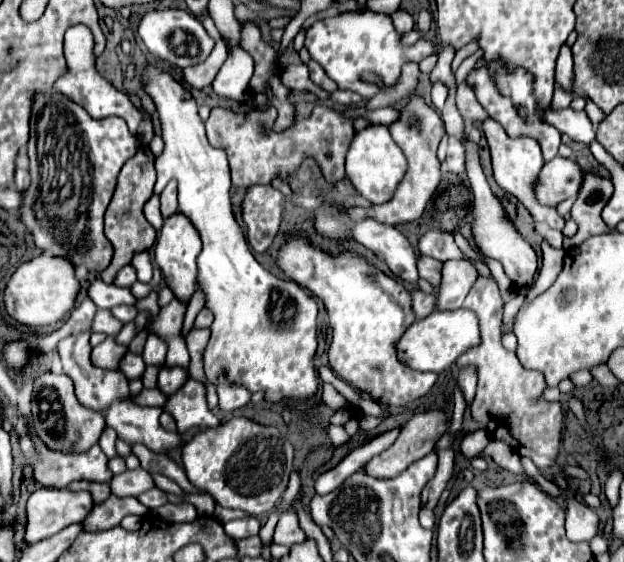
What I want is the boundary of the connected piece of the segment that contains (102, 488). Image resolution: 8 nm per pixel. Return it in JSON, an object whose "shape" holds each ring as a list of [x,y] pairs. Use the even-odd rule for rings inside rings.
{"shape":[[[86,479],[72,481],[68,485],[68,489],[72,489],[72,491],[80,491],[80,489],[90,491],[94,495],[94,503],[100,503],[102,499],[106,499],[106,495],[110,495],[110,483],[96,483],[96,481],[86,481]]]}

